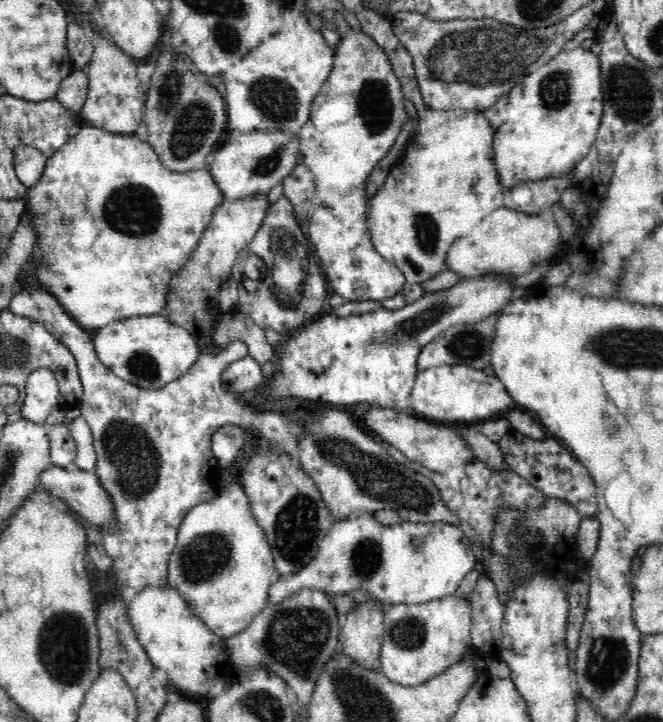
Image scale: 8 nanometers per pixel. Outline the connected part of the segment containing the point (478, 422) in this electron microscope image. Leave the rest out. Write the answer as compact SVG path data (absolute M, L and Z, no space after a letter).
M370 408L358 420L363 428L385 444L390 444L403 452L411 461L419 462L424 467L442 472L452 468L462 468L464 463L471 461L475 455L468 448L466 441L459 436L460 429L472 428L484 434L493 442L500 441L504 434L512 432L507 420L508 411L494 414L490 418L476 418L476 420L442 420L440 426L436 426L431 421L417 418L415 415L399 411L393 408Z

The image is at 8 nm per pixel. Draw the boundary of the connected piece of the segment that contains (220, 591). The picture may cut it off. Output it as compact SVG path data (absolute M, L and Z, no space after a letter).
M230 483L227 487L219 488L217 490L217 495L214 496L213 499L193 506L186 513L185 517L186 518L182 520L177 534L175 549L170 556L168 564L168 585L170 588L175 588L180 593L180 596L187 602L193 613L200 617L215 635L225 640L242 632L252 622L252 619L267 606L268 589L278 576L275 569L272 549L270 549L270 543L268 543L268 539L266 539L262 532L262 527L258 525L258 522L254 519L254 515L252 515L248 495L246 495L244 487L240 486L240 484Z

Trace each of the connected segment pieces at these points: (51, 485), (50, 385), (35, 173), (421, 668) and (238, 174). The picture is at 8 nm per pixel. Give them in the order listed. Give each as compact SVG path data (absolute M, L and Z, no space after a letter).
M51 465L38 476L38 485L46 489L54 498L62 499L79 516L83 516L86 525L109 528L109 530L114 530L117 527L114 517L114 503L112 503L108 491L102 487L96 472L83 471L75 467L70 470Z
M38 368L30 374L21 418L51 427L65 424L66 409L58 400L59 385L49 368Z
M18 145L12 149L18 180L26 187L32 186L41 177L48 158L34 146Z
M445 596L420 604L395 604L386 608L380 649L380 670L395 684L414 686L449 669L474 647L471 642L471 606L468 598Z
M254 131L248 134L232 133L230 140L214 152L214 160L208 165L210 174L223 194L223 200L232 201L268 194L302 160L297 134Z

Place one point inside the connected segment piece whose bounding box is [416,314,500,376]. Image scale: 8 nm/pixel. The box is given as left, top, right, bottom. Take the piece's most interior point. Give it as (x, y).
(464, 344)

